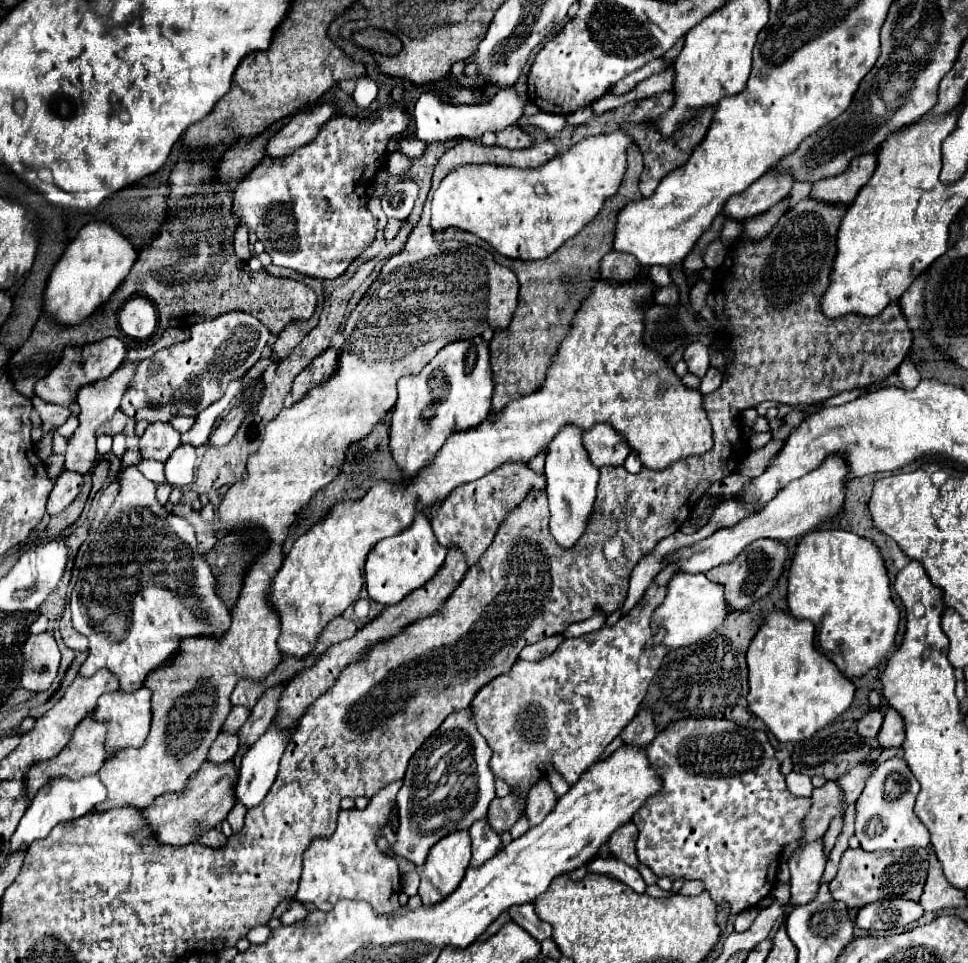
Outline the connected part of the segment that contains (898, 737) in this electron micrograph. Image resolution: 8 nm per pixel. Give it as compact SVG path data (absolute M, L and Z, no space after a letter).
M886 708L886 716L878 734L880 746L888 748L888 746L902 746L906 738L906 726L904 726L904 718L898 714L898 710Z

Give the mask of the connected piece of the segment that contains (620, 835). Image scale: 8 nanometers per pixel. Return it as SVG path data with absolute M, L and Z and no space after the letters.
M630 822L628 826L622 826L612 834L608 846L618 860L630 864L632 868L638 868L640 860L636 856L636 840L638 840L638 828L634 822Z

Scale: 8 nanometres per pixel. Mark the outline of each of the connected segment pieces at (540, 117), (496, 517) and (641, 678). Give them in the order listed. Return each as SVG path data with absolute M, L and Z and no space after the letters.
M540 112L536 114L536 118L520 118L520 122L526 122L526 124L534 124L542 130L546 130L548 136L556 136L558 132L562 132L566 128L566 116L562 114L548 114L548 112Z
M518 462L504 464L496 468L492 474L486 474L484 478L470 482L468 486L460 486L452 490L438 508L438 514L432 518L434 534L446 548L460 546L466 552L470 566L492 544L494 534L500 522L504 520L506 512L512 510L512 504L520 502L520 498L524 498L524 494L530 488L544 488L544 486L546 486L544 474L534 474L532 470L528 470L526 464L518 464Z
M650 582L642 600L616 624L602 626L600 630L582 634L578 638L566 638L554 654L542 660L518 660L506 674L496 676L476 692L470 704L470 718L494 752L490 770L496 778L504 780L520 794L530 794L538 782L548 778L550 770L558 772L572 786L590 766L600 760L606 746L634 718L644 696L648 694L648 686L660 668L662 658L668 652L668 648L662 644L666 630L654 630L650 626L652 614L664 602L666 594L668 586Z

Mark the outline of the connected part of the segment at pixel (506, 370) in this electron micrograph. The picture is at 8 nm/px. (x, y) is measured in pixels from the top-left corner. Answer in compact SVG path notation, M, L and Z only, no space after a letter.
M632 142L628 146L628 166L624 180L614 196L610 196L596 218L586 224L574 238L564 242L550 258L546 260L512 260L502 256L500 252L492 252L496 262L514 270L520 280L520 296L518 308L512 316L512 322L504 330L496 330L490 342L492 356L492 372L494 372L494 396L492 396L492 412L502 410L510 400L520 398L532 392L544 380L548 362L560 344L560 338L568 332L568 326L578 310L578 304L590 292L594 280L600 278L598 268L604 254L612 250L612 230L618 210L630 200L638 200L642 194L638 190L638 180L642 174L642 152Z

